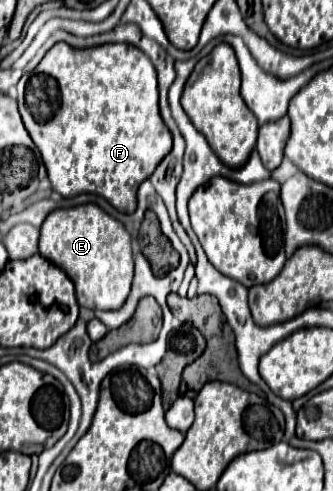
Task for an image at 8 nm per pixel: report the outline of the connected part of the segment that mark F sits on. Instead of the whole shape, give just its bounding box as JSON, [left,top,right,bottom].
[18,43,172,213]

